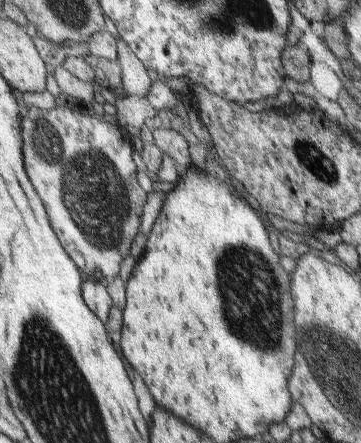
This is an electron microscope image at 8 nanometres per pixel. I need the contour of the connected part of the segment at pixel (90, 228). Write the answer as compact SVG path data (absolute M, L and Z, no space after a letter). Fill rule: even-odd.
M30 106L25 116L25 165L29 165L29 177L33 177L33 183L39 187L41 171L45 171L47 165L45 159L63 165L63 201L69 207L75 223L81 227L81 231L93 245L118 249L123 257L129 257L129 253L133 253L133 241L137 241L144 207L149 197L147 191L139 185L139 180L144 176L137 171L137 163L133 159L134 145L125 139L121 128L119 123L109 123L109 118L104 120L81 106L72 112L61 106L51 111Z

